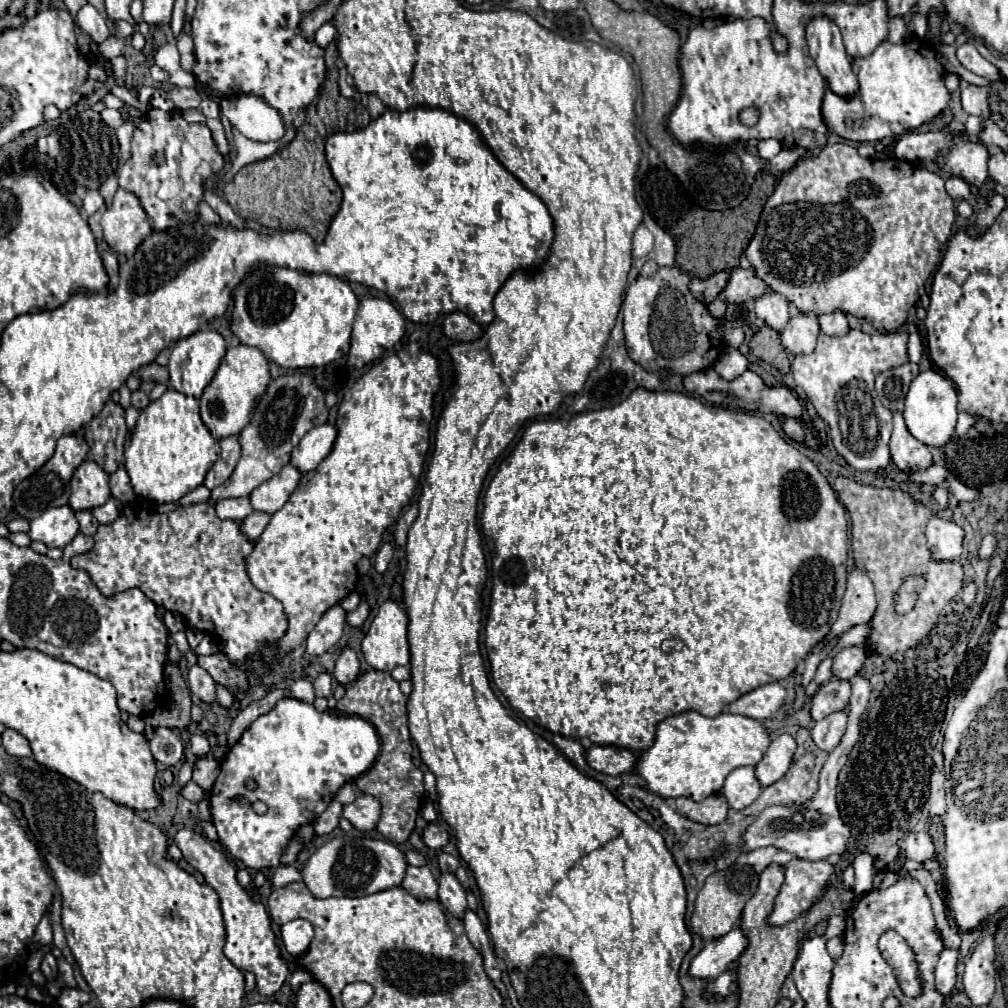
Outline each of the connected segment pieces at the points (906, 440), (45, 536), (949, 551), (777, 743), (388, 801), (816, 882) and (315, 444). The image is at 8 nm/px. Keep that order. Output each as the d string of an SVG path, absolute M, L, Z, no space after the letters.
M902 412L894 414L894 430L890 438L890 454L892 462L902 470L902 472L914 472L914 470L924 470L932 464L932 454L930 448L922 442L918 442L906 428Z
M70 506L44 510L38 518L30 520L30 540L40 540L48 548L64 548L78 534L78 520Z
M932 516L926 526L926 540L936 560L956 560L962 554L964 530L954 520Z
M780 734L772 740L764 758L756 766L756 778L760 780L762 788L774 784L776 780L780 780L788 772L794 752L796 752L794 736Z
M370 670L362 676L358 676L358 680L354 680L350 686L346 686L344 698L340 698L336 704L338 712L360 716L378 728L378 734L382 738L380 754L378 754L372 770L364 772L360 778L356 778L356 786L364 794L370 794L380 802L382 814L380 814L376 830L384 838L388 838L396 844L408 842L410 834L414 832L422 794L424 794L422 770L412 762L412 738L410 738L410 730L408 730L406 706L408 706L408 698L402 694L398 682L390 676L390 672L378 672L378 670Z
M794 858L786 864L786 880L776 898L774 912L770 914L770 924L782 926L796 920L806 912L828 886L832 874L832 864L828 862L802 862Z
M322 424L312 428L300 444L292 450L292 460L290 464L296 466L302 474L314 470L328 452L332 452L332 444L336 440L336 426L334 424Z

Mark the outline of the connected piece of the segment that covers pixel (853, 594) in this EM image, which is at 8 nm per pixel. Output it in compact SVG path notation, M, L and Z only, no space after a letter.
M852 570L848 576L848 588L846 588L846 594L840 606L840 616L832 624L822 644L842 636L852 626L868 624L874 610L876 610L876 598L874 598L874 586L870 578L866 576L864 570Z

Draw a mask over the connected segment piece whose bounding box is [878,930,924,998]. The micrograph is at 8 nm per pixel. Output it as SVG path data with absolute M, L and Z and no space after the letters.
M888 930L880 936L878 946L880 946L884 960L892 966L900 990L910 998L920 996L920 992L924 988L924 980L920 976L916 956L914 956L912 948L908 948L906 940L902 936L898 936L896 932Z

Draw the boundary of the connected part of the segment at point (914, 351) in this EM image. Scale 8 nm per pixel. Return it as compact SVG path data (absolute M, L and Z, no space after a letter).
M912 332L910 334L910 340L908 340L908 356L910 356L910 362L920 362L920 356L922 356L922 340L920 340L920 334L918 332Z

